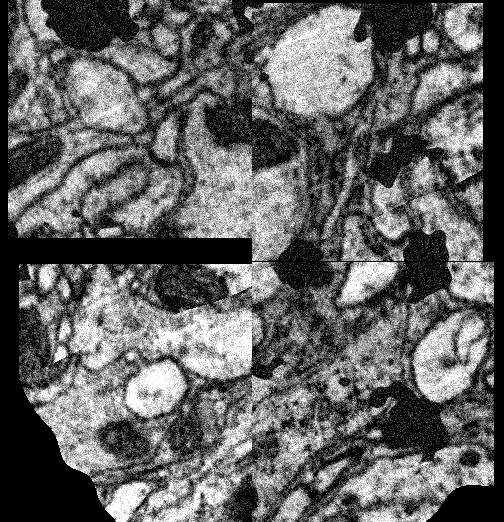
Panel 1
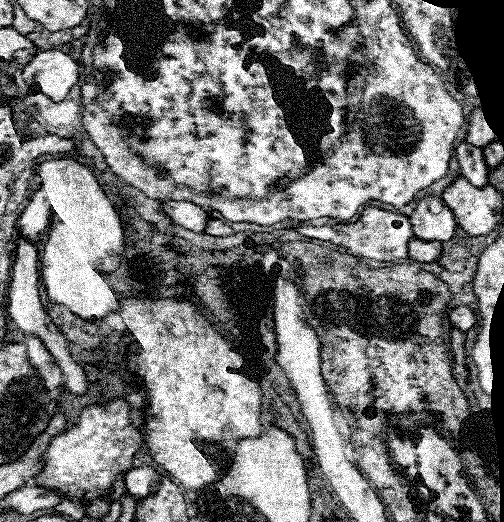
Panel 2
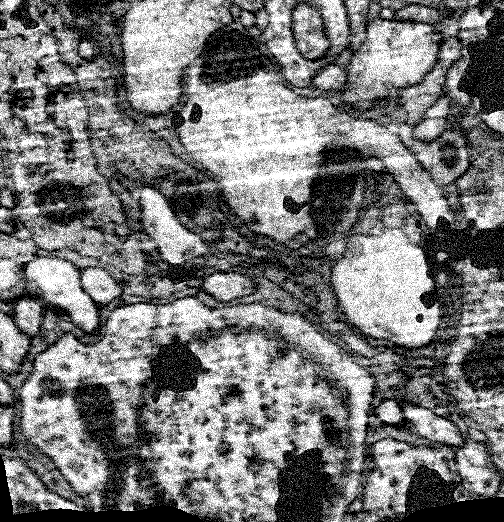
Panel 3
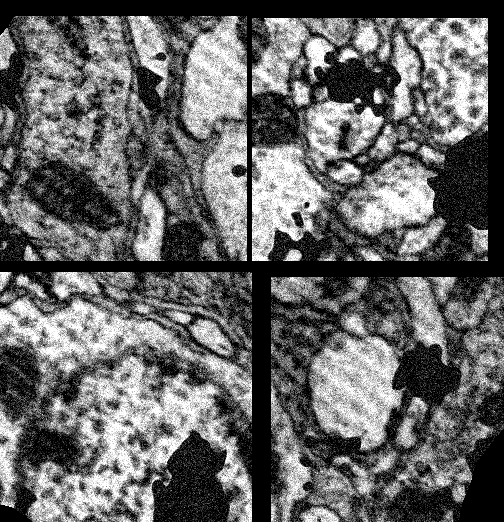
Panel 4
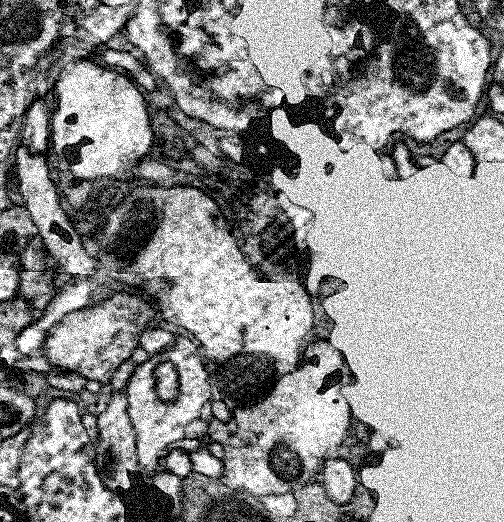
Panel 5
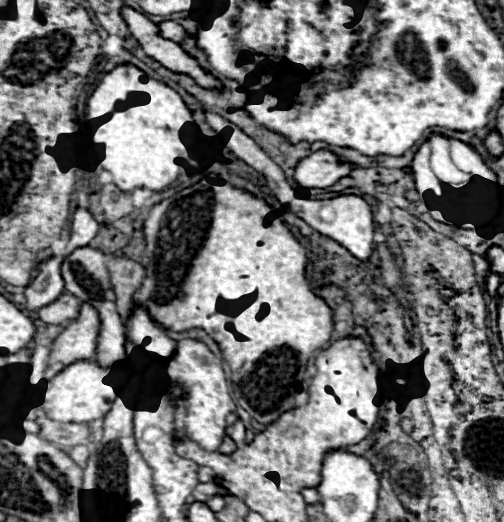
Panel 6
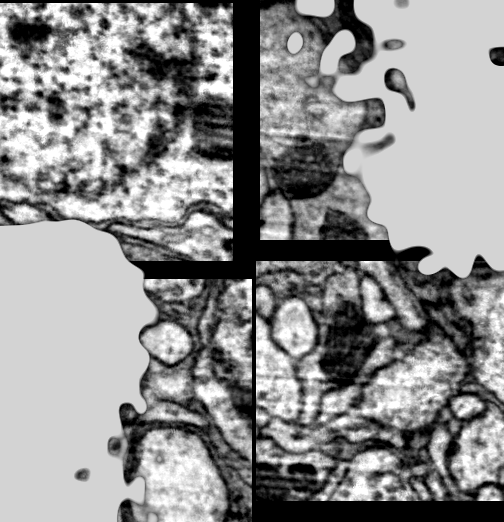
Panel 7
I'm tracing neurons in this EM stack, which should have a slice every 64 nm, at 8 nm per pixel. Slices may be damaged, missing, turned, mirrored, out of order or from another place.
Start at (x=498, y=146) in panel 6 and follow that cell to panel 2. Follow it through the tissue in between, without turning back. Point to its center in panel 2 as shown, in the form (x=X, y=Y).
(x=428, y=227)

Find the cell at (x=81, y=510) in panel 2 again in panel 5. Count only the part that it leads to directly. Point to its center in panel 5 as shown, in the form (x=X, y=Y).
(x=71, y=381)

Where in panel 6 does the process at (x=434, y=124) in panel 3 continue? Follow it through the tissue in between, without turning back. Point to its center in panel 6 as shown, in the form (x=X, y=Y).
(x=68, y=307)

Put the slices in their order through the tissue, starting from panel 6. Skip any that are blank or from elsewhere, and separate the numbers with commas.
6, 1, 3, 5, 4, 7, 2

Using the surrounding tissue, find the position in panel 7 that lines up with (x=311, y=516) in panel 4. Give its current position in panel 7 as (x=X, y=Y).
(x=185, y=347)

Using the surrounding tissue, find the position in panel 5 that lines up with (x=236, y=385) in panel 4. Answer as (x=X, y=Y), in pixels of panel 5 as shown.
(x=198, y=107)

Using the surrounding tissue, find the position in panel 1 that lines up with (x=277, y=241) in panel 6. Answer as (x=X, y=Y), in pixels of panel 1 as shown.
(x=285, y=231)

